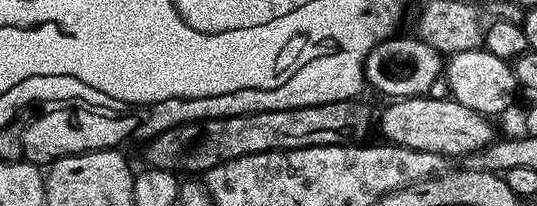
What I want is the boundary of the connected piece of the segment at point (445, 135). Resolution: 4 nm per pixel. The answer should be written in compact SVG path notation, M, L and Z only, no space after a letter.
M429 94L422 96L409 96L406 99L395 99L386 108L382 120L386 123L385 139L399 148L411 148L417 152L434 152L437 156L449 158L449 156L464 156L468 152L481 153L487 144L493 144L496 139L494 128L487 117L480 115L476 110L456 102L452 98L434 100Z

